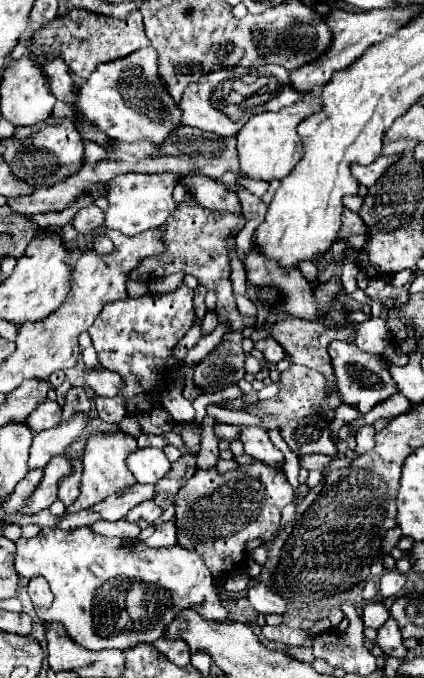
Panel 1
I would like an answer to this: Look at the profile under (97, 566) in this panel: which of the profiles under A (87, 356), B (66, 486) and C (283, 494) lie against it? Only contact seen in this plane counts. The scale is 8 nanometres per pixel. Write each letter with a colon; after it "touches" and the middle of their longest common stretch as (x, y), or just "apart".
A: apart
B: apart
C: touches (199, 556)

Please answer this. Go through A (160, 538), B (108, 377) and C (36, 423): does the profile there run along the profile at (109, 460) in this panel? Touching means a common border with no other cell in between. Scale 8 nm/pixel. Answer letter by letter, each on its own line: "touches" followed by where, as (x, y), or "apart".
A: apart
B: apart
C: apart

